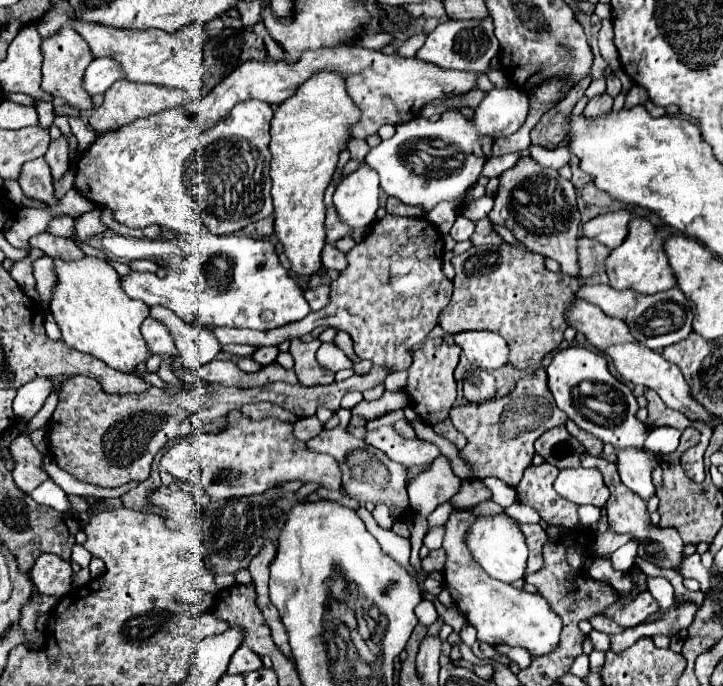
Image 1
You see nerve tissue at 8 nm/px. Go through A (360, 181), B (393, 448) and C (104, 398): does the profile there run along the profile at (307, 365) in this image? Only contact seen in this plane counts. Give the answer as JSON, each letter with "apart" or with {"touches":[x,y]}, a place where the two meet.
{"A":"apart","B":"apart","C":{"touches":[315,385]}}

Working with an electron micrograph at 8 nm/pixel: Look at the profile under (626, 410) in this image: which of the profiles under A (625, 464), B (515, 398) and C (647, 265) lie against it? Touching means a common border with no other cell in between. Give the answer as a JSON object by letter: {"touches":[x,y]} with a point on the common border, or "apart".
{"A":{"touches":[629,446]},"B":{"touches":[553,396]},"C":"apart"}

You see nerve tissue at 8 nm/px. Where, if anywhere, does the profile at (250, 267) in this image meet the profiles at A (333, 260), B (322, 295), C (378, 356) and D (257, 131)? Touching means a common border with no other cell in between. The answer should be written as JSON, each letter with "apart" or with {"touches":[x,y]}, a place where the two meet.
{"A":"apart","B":{"touches":[307,301]},"C":{"touches":[259,330]},"D":{"touches":[224,234]}}

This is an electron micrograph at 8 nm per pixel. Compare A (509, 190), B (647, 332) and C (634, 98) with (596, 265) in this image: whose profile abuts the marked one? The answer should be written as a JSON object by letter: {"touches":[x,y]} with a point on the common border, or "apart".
{"A":{"touches":[578,258]},"B":{"touches":[594,284]},"C":"apart"}

